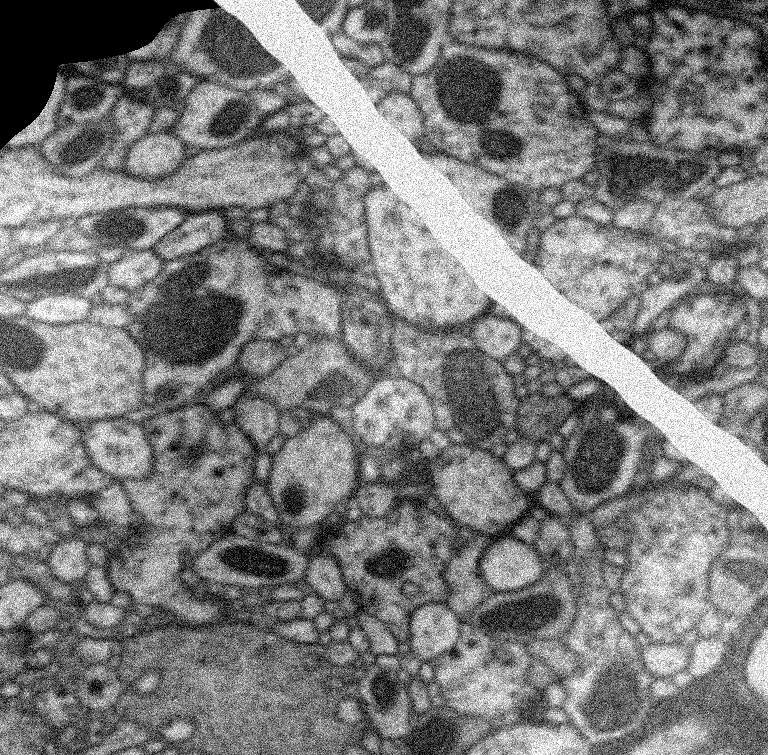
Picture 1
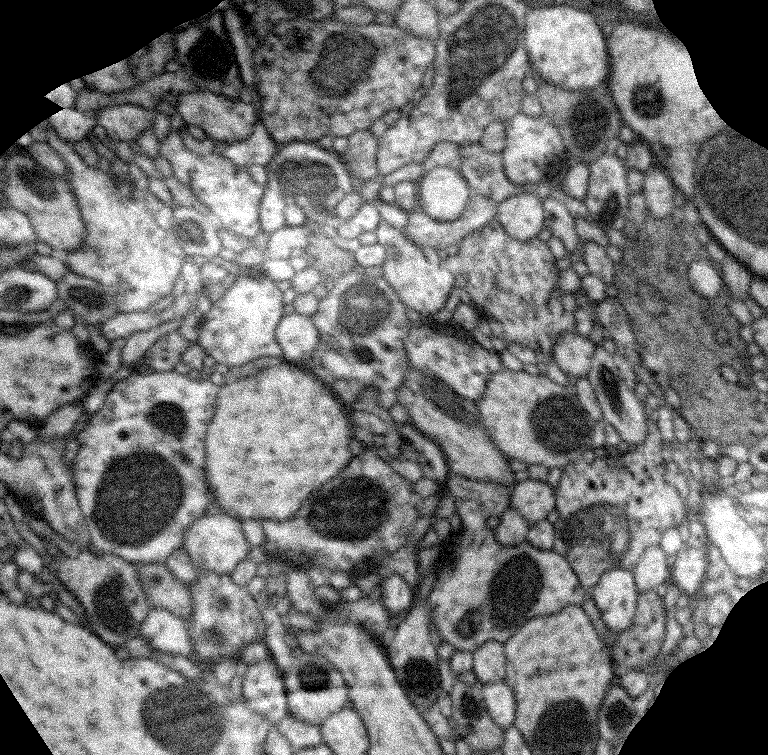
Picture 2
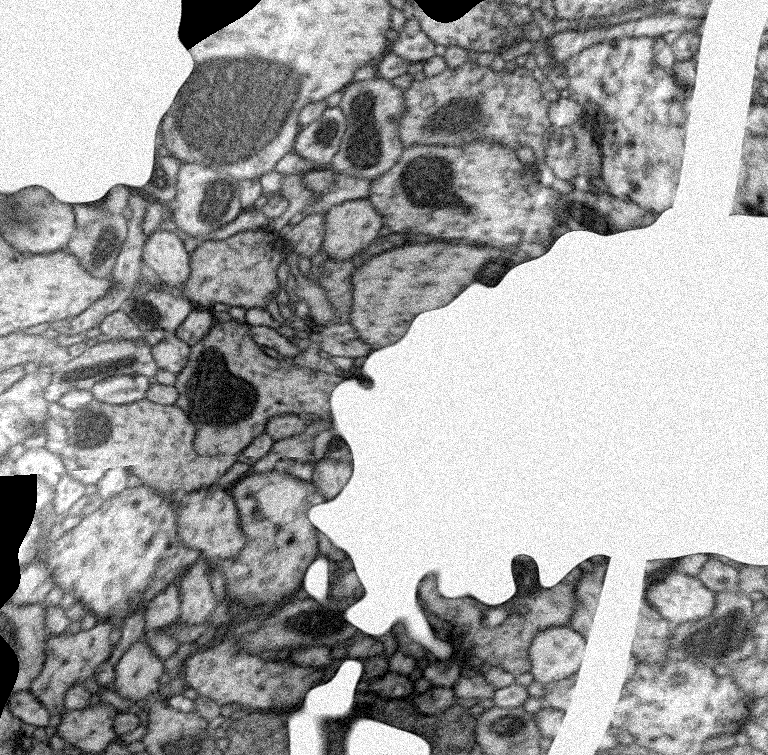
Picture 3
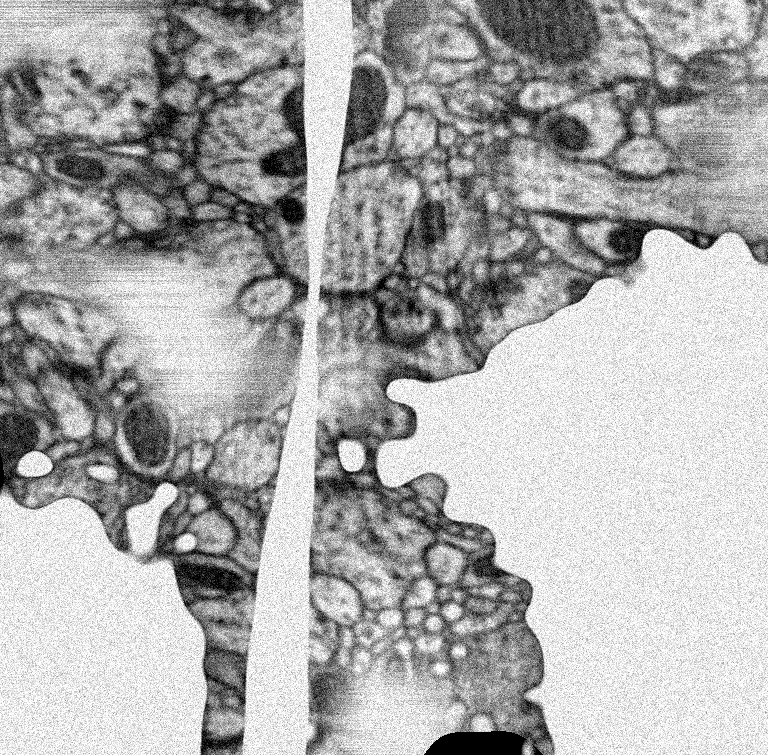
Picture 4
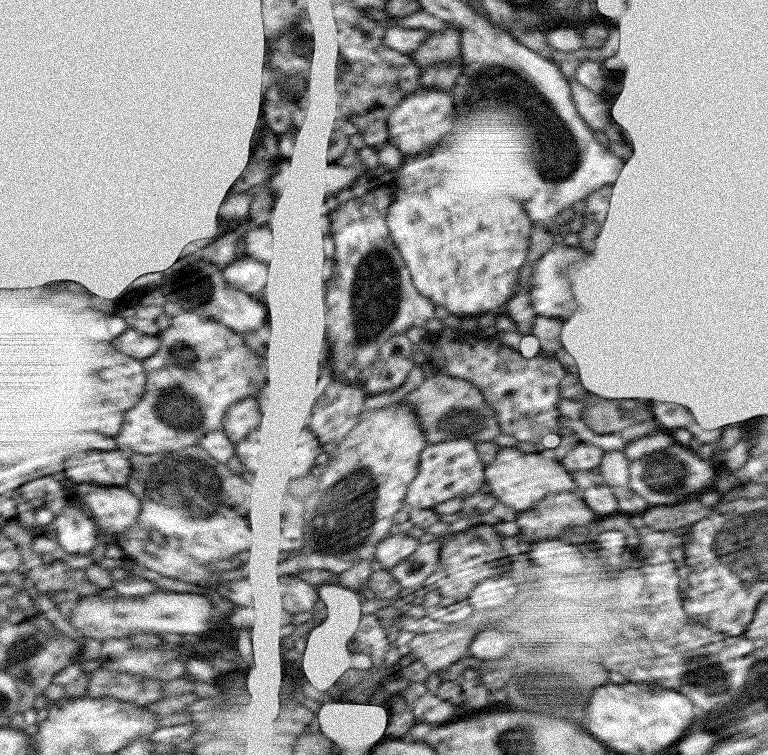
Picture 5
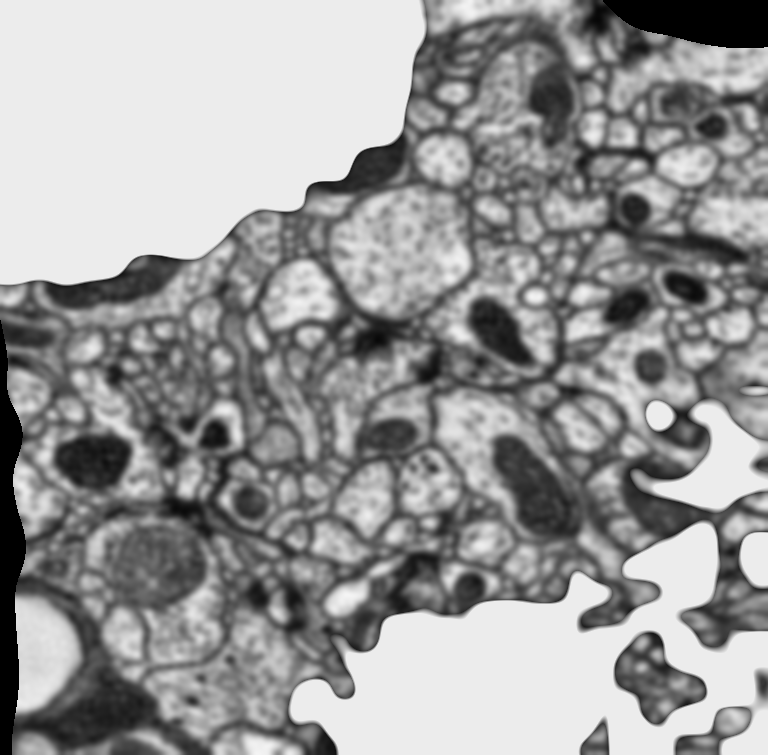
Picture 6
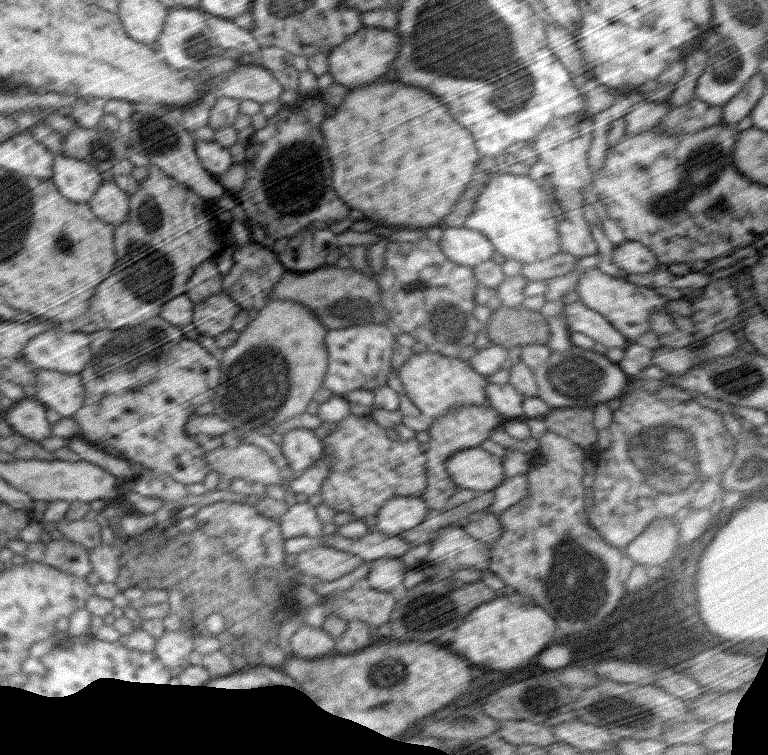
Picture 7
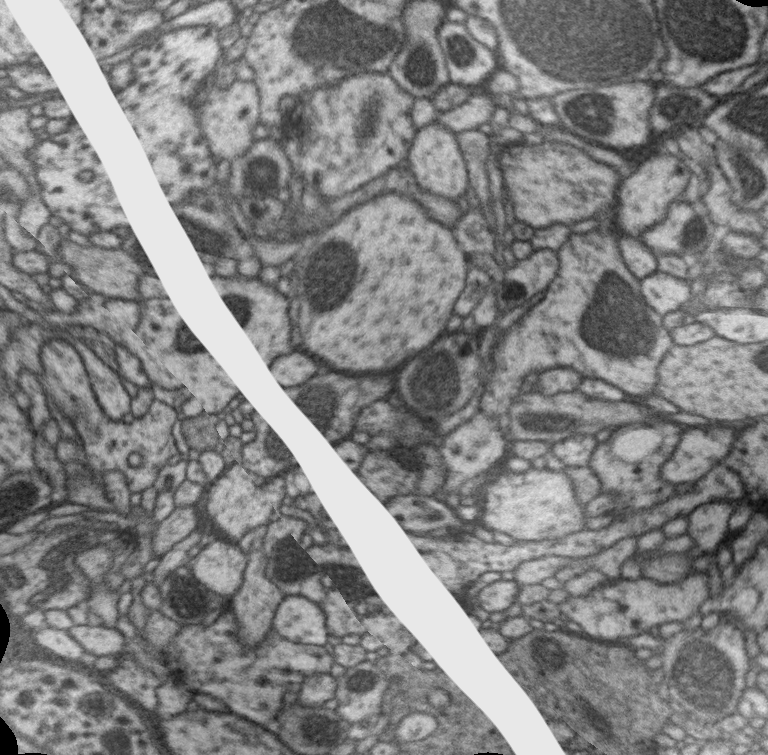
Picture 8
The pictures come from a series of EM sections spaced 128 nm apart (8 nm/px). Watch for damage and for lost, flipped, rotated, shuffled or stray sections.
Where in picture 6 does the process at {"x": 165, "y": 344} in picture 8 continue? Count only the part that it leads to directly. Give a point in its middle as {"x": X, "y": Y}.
{"x": 305, "y": 288}

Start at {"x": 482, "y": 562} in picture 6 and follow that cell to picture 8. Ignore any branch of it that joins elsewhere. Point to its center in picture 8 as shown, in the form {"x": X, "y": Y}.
{"x": 495, "y": 599}

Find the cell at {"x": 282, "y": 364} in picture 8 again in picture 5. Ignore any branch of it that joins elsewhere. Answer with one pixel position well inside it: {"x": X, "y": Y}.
{"x": 548, "y": 334}

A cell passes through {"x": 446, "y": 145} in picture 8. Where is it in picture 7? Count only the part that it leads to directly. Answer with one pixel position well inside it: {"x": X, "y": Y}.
{"x": 360, "y": 61}

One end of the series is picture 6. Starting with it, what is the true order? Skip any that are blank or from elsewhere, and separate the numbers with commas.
6, 5, 7, 2, 4, 1, 3, 8

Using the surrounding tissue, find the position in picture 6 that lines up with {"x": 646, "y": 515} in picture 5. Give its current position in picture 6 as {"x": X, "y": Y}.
{"x": 256, "y": 549}

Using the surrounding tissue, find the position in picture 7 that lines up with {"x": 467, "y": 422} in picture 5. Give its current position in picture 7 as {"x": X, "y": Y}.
{"x": 374, "y": 314}

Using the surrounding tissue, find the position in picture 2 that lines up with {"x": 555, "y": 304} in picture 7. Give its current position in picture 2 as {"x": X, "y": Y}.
{"x": 284, "y": 253}

